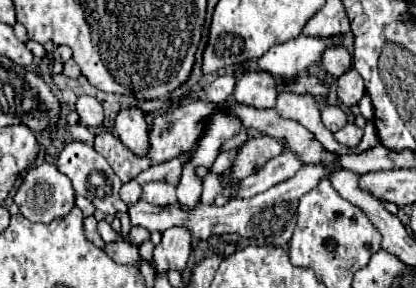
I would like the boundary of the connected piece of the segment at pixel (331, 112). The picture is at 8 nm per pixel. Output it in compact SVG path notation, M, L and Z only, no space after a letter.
M327 105L327 107L323 109L321 117L323 117L325 127L327 127L329 131L333 131L333 133L339 131L339 129L343 129L343 127L347 125L347 115L345 115L345 111L339 109L339 107L333 107L333 105Z

